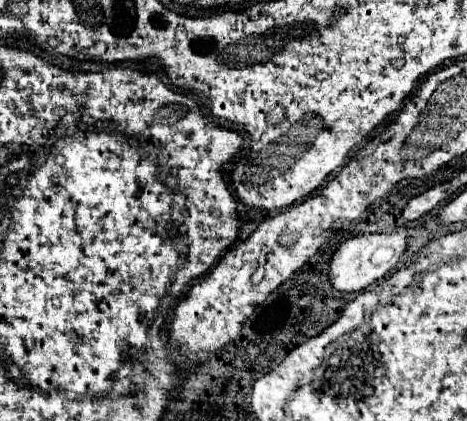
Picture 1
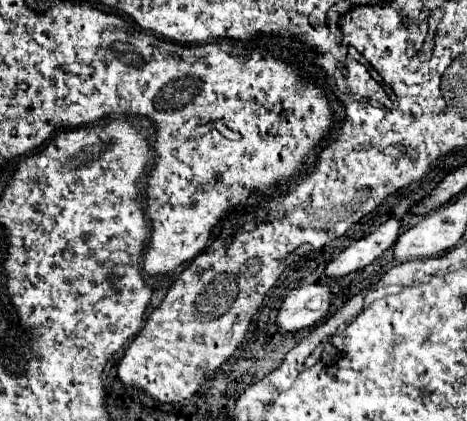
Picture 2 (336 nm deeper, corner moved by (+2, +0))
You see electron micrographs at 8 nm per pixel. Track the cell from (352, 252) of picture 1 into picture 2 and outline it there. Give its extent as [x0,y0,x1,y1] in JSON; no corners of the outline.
[276,283,332,331]

